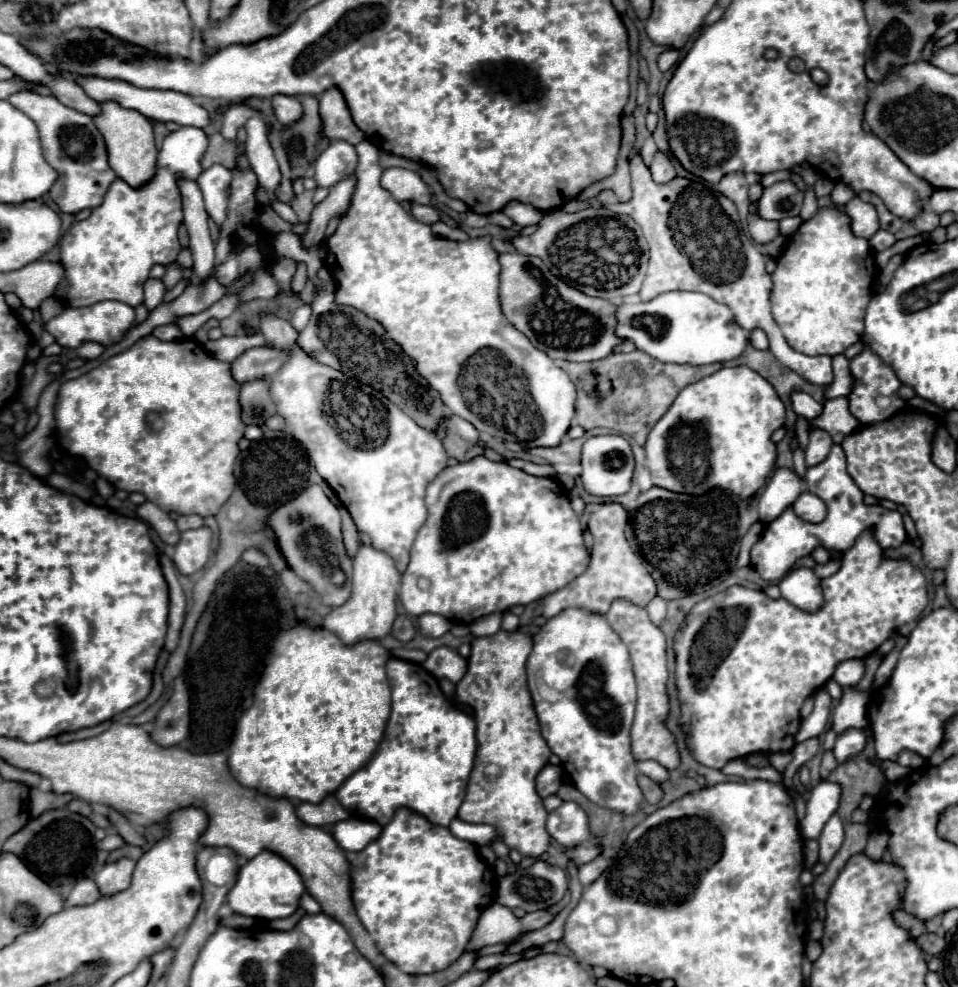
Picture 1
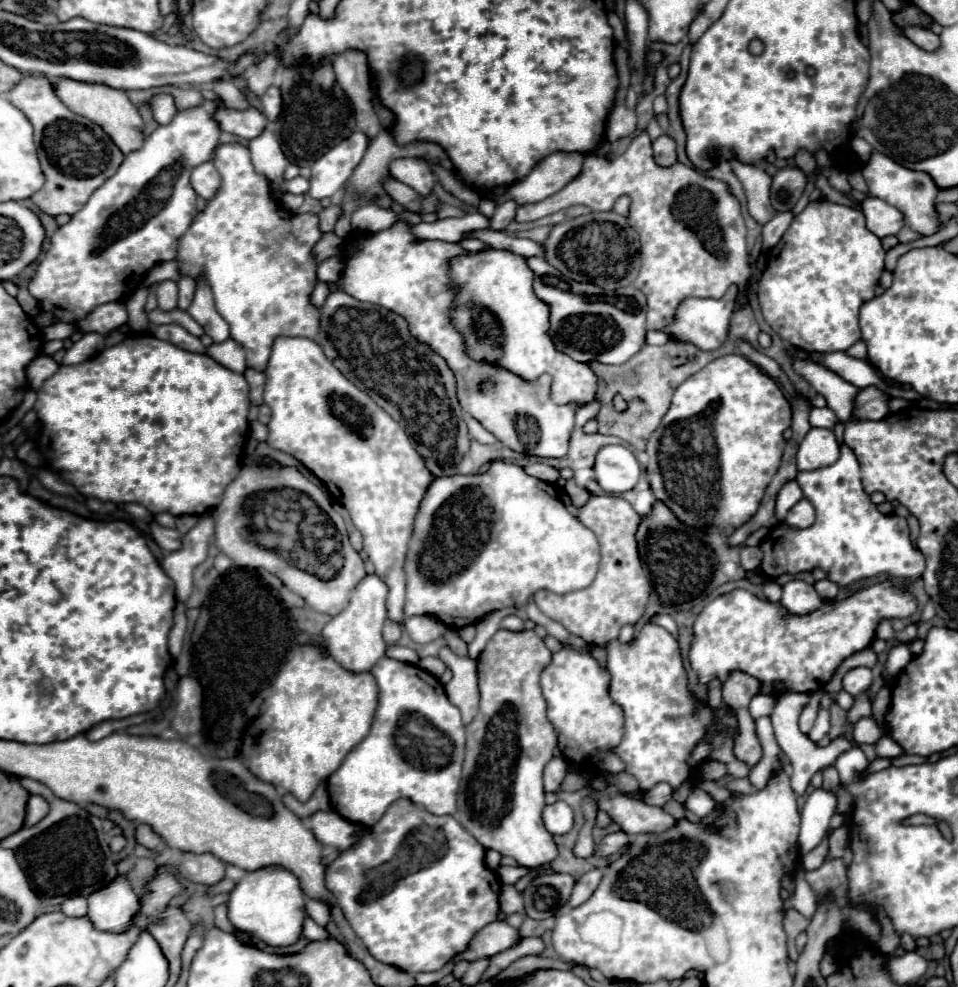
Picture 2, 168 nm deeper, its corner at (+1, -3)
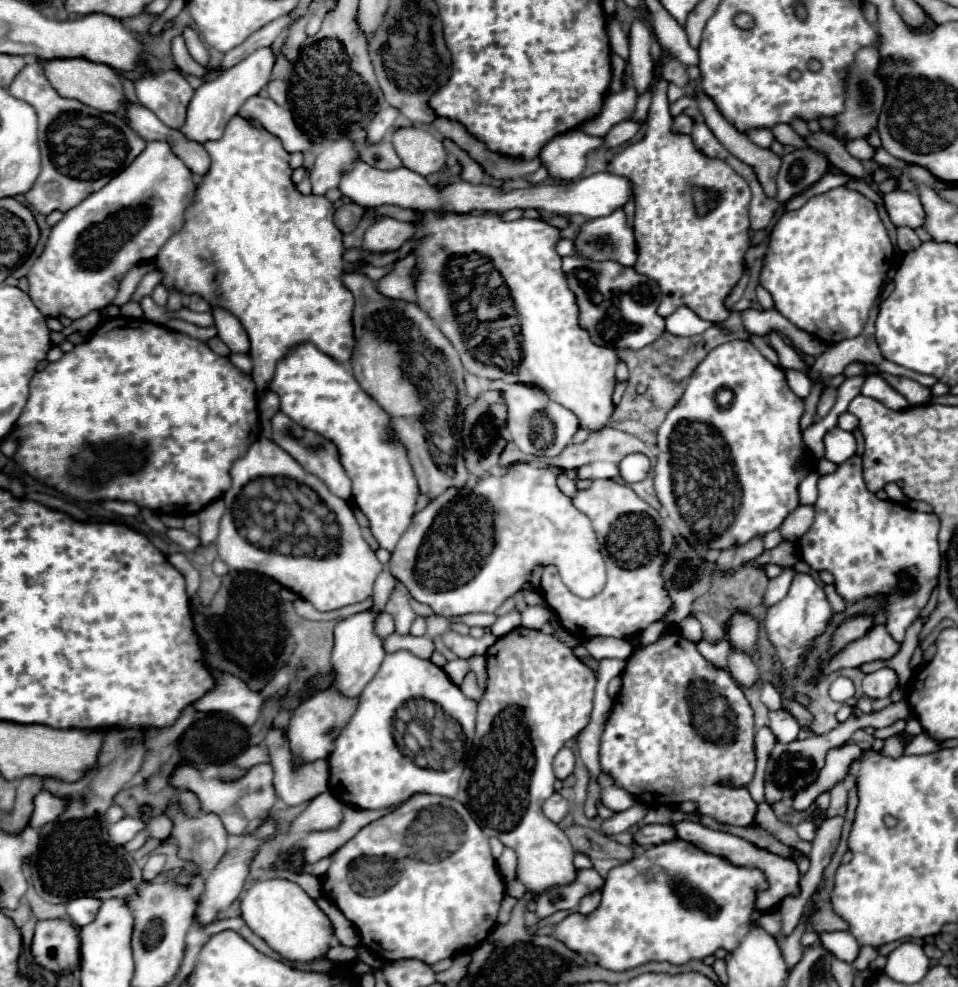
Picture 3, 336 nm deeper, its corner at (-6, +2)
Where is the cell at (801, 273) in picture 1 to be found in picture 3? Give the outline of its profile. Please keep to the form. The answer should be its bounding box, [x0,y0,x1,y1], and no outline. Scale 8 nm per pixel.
[761,186,893,344]

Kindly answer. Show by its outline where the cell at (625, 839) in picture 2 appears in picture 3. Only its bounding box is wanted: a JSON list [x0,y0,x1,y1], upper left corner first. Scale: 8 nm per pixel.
[633,824,675,848]

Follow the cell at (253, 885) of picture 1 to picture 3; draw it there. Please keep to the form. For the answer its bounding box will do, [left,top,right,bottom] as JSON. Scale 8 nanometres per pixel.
[241,878,333,962]

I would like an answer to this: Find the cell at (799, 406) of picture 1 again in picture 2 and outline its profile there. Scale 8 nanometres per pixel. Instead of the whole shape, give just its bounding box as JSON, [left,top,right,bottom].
[810,407,838,429]

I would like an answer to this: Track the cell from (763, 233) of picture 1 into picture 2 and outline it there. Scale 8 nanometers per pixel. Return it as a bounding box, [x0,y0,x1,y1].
[730,159,776,225]

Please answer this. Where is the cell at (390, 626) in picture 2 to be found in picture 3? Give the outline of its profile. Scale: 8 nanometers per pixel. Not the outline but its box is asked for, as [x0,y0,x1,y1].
[375,612,395,638]

